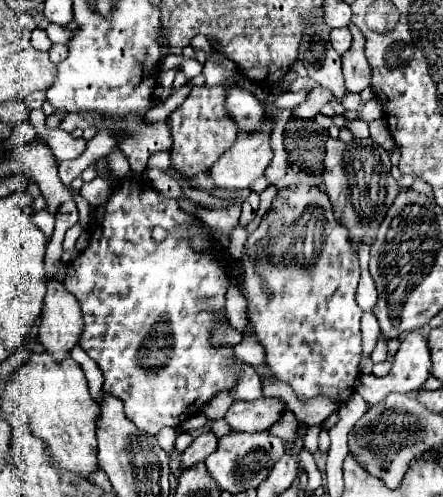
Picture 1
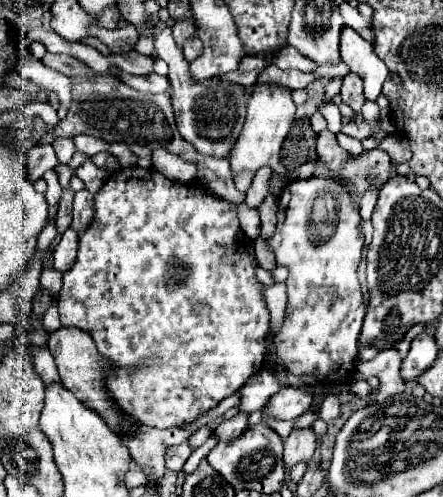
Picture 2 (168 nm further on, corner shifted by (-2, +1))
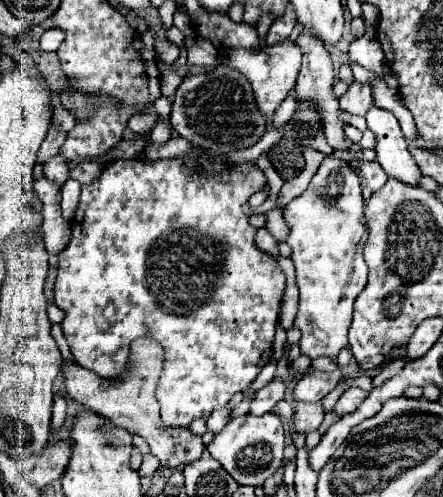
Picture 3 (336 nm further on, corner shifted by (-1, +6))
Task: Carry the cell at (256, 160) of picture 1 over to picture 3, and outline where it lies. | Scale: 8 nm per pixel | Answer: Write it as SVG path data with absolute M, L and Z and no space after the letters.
M282 41L272 47L262 47L260 51L246 51L246 49L236 49L232 53L226 53L226 63L234 69L238 69L252 85L254 99L258 105L260 115L264 115L268 121L276 115L276 109L282 105L290 89L296 85L298 69L300 69L300 49L296 49L296 43Z

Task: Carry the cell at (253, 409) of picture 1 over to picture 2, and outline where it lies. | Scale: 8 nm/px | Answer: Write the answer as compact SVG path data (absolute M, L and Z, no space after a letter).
M285 386L281 388L279 394L275 394L269 400L269 404L261 412L263 412L263 420L267 420L269 416L277 420L293 420L305 414L307 410L311 410L311 406L313 406L311 394L293 386Z

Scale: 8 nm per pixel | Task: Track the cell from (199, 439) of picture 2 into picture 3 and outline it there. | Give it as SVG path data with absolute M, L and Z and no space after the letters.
M230 407L214 409L214 411L212 411L212 415L210 415L210 417L208 417L208 421L206 421L208 431L218 433L218 431L220 431L228 421L230 421L230 413L232 413L232 409L230 409Z

